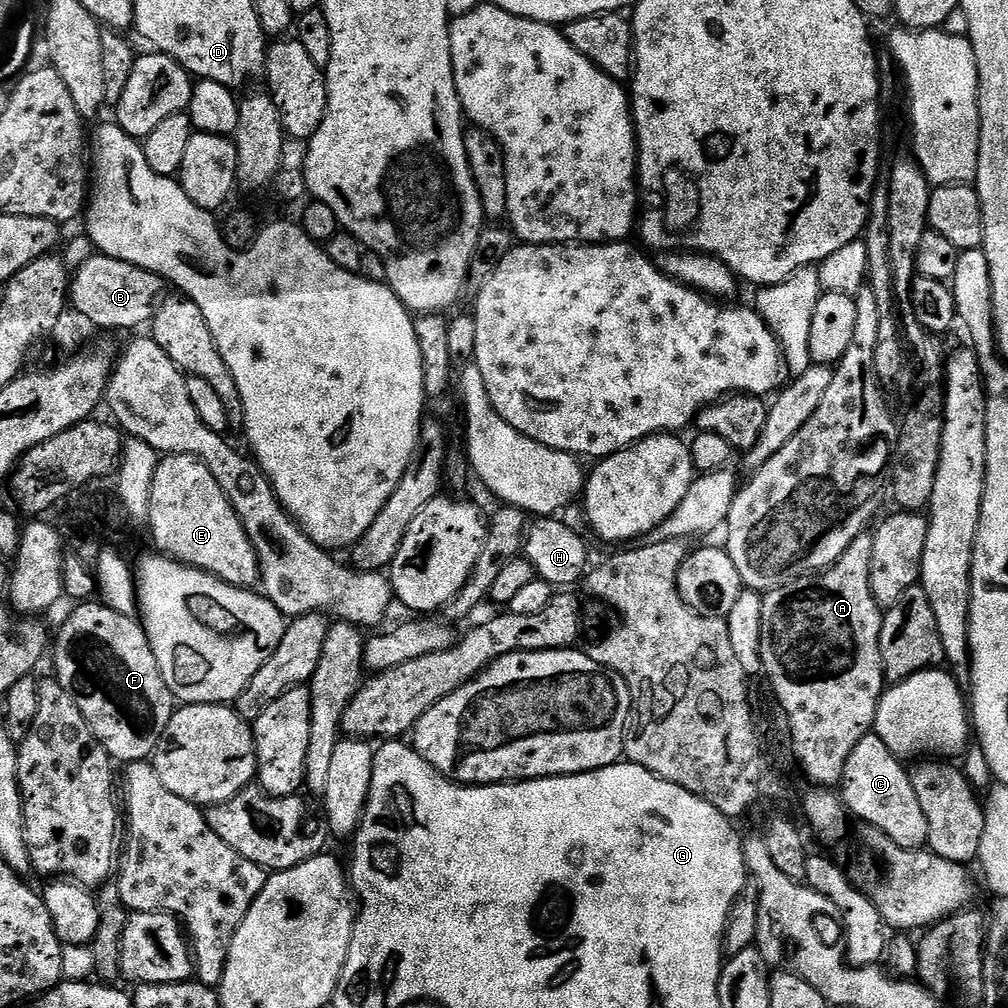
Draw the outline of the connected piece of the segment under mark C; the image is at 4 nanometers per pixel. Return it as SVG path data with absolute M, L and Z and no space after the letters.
M870 734L854 746L854 751L850 758L846 758L846 770L842 781L842 799L845 808L853 817L856 816L870 828L882 830L890 842L902 846L902 850L924 850L928 847L928 831L926 830L926 814L922 814L922 806L918 803L918 794L914 794L914 786L908 777L909 769L903 768L901 757L896 756L888 747L882 738L875 734Z

